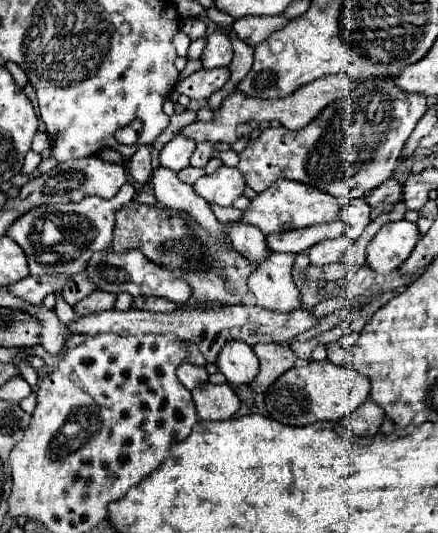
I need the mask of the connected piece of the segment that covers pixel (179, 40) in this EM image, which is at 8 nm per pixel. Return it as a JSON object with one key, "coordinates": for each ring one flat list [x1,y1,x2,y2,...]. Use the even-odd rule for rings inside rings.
{"coordinates":[[177,33,175,39,173,39,173,43,175,43,175,49,177,49,177,55,179,55,179,57,187,57,191,39,189,39,185,33]]}

